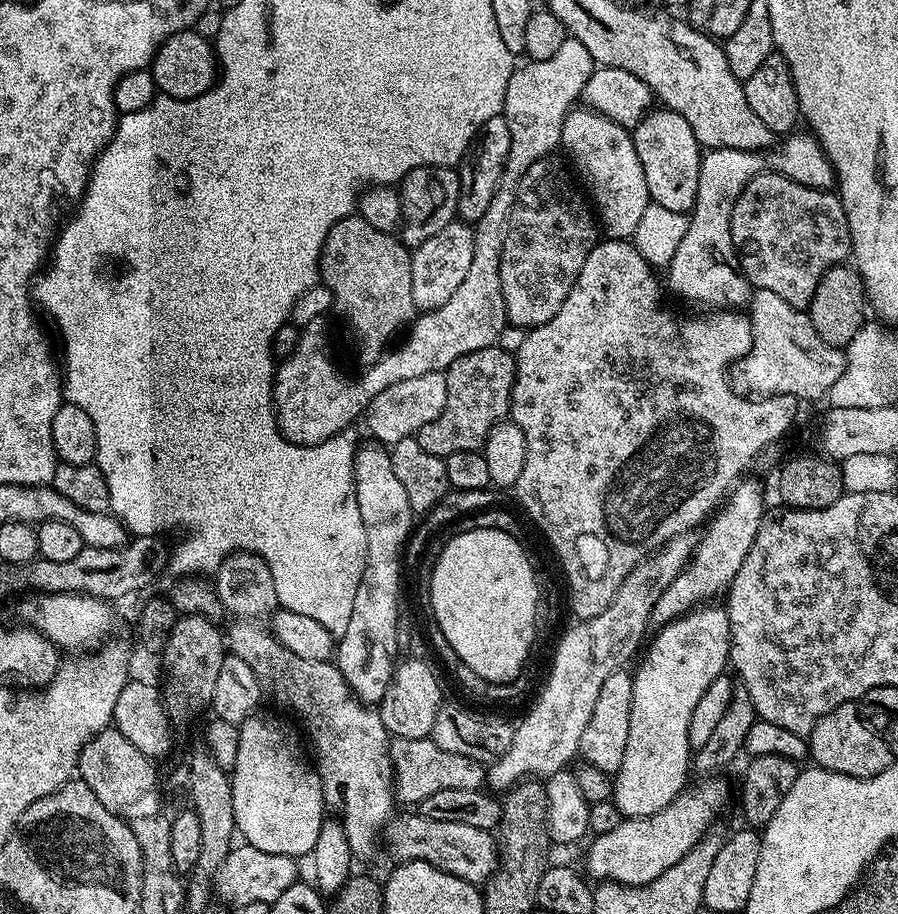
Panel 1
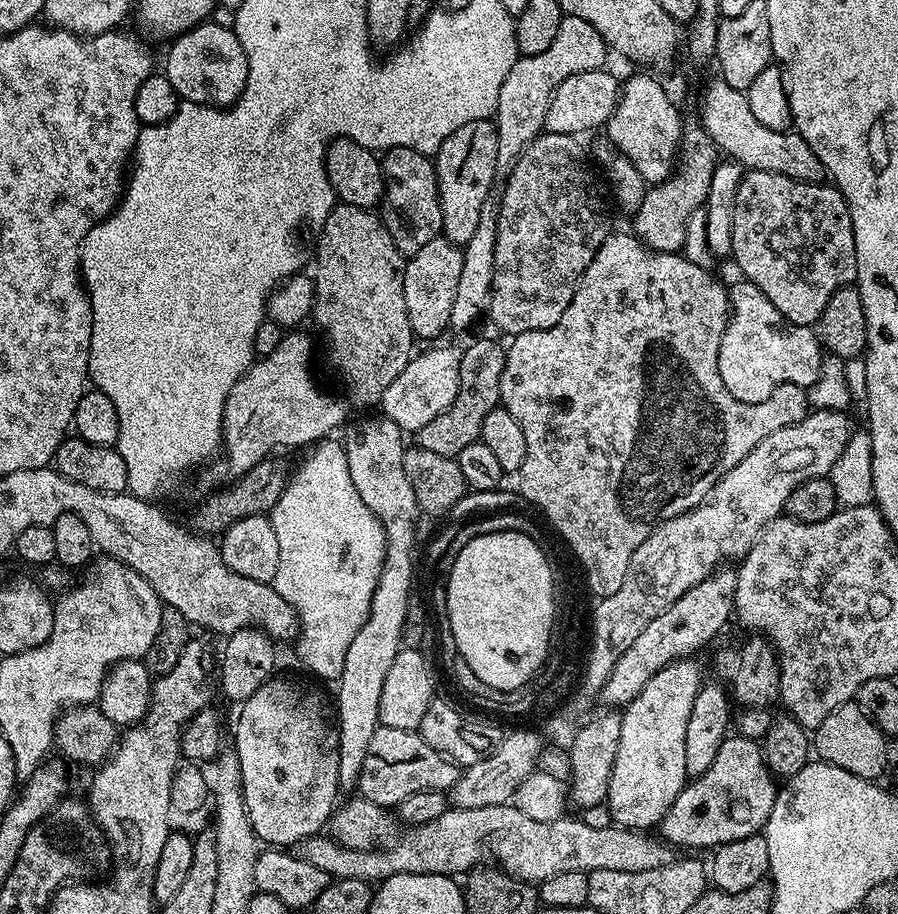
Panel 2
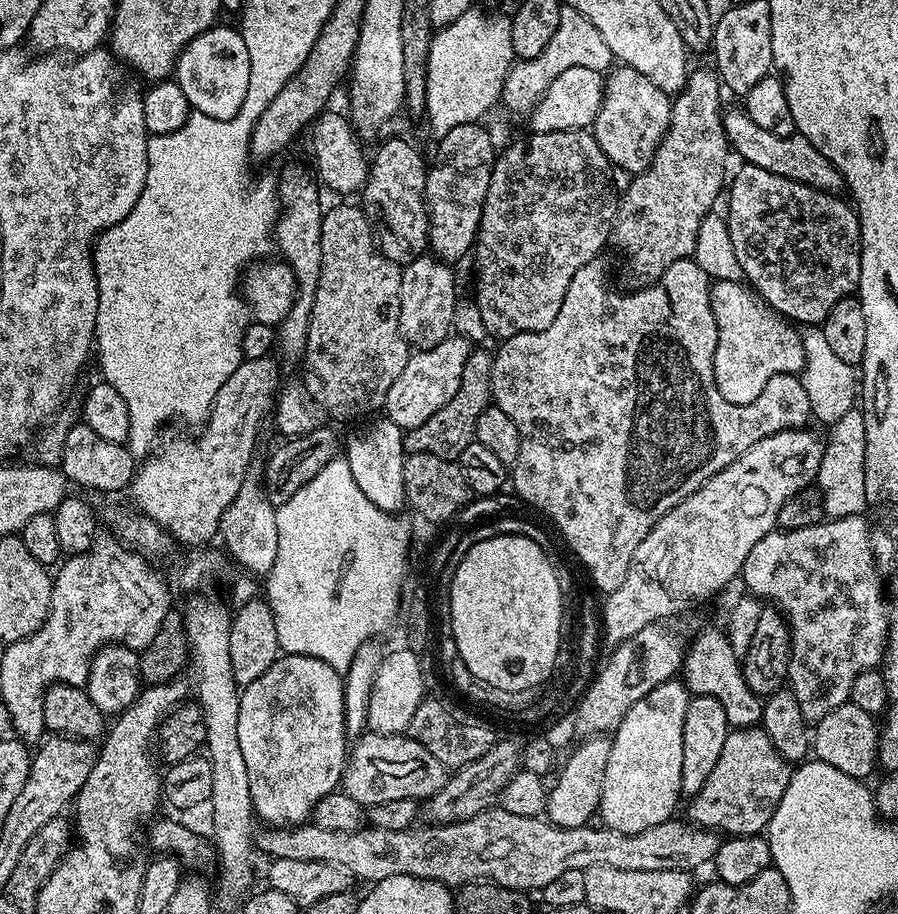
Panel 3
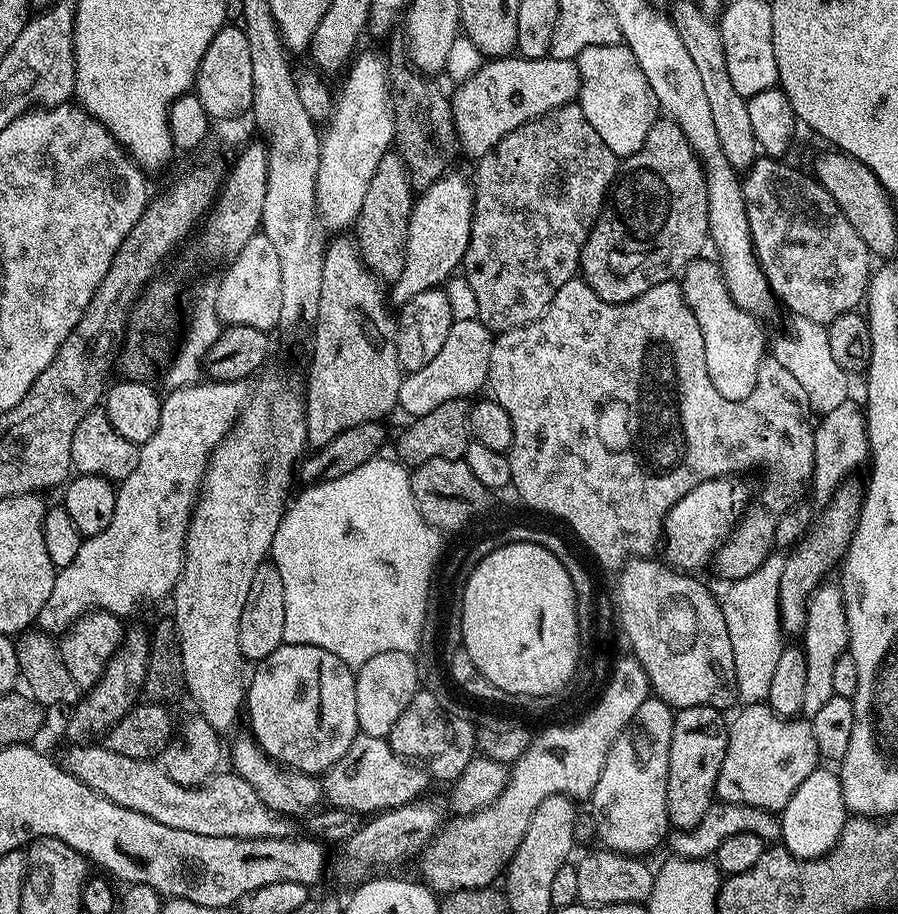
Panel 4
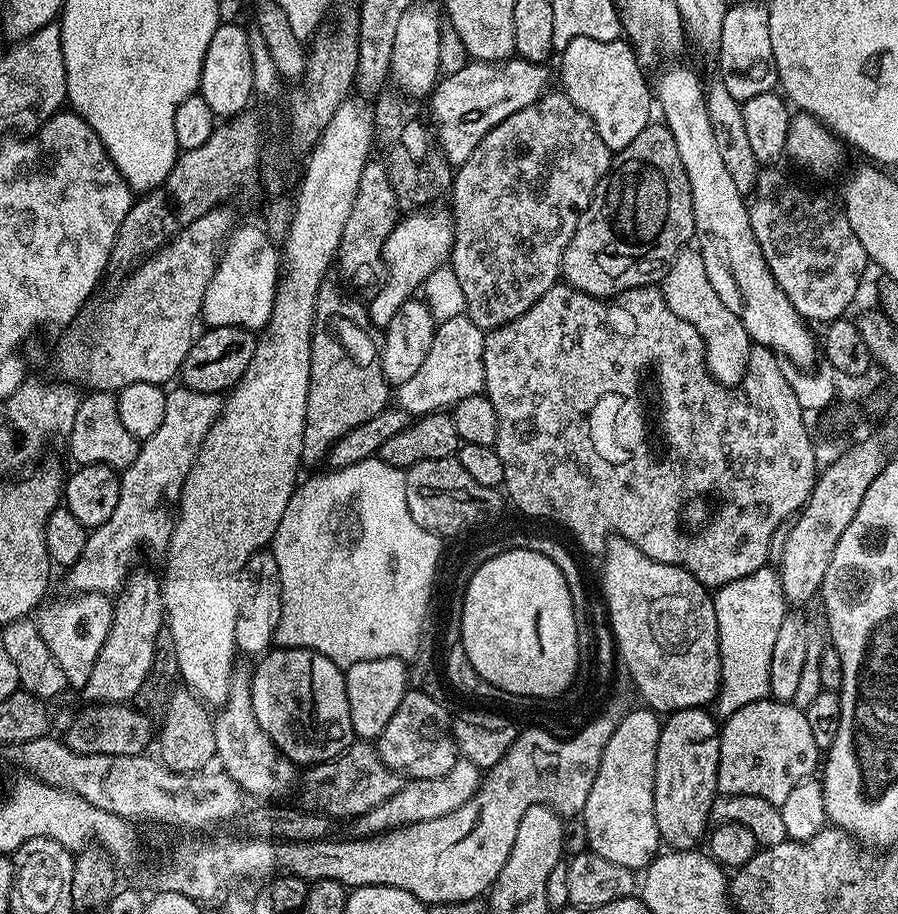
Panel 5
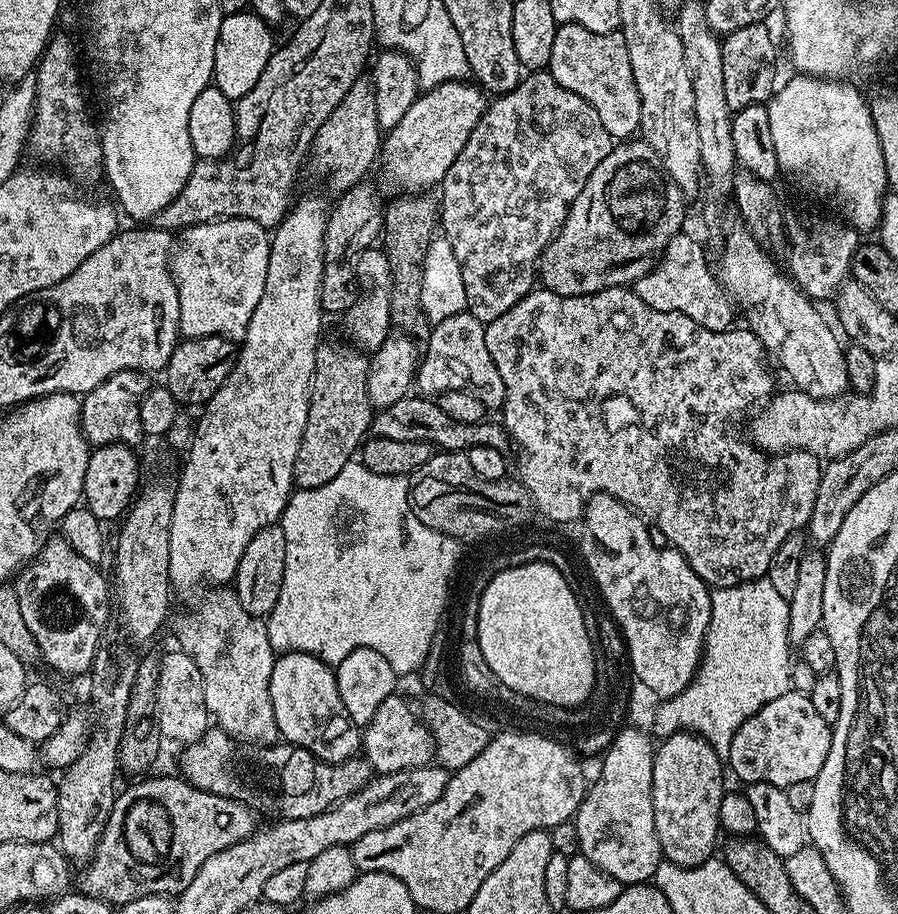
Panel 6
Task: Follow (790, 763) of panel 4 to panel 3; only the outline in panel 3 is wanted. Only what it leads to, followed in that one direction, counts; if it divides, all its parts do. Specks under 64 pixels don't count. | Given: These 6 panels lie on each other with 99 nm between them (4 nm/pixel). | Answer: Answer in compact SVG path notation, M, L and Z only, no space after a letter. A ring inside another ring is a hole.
M763 727L740 728L729 731L726 742L722 746L722 754L718 754L718 763L706 778L699 795L693 797L691 823L711 828L729 828L734 836L754 836L763 833L772 820L774 810L780 805L782 794L792 779L793 769L788 768L789 761L777 748Z

